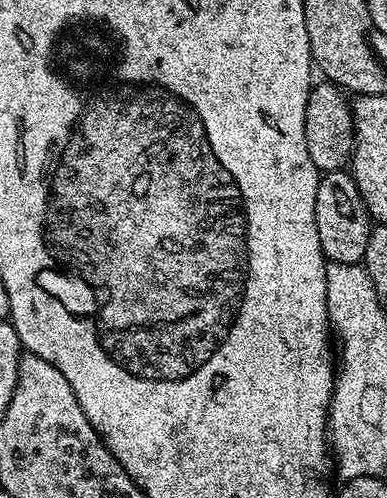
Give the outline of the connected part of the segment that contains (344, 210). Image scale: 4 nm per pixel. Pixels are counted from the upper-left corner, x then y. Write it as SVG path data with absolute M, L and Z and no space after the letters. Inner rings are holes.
M349 170L325 172L316 189L316 233L320 233L322 254L332 263L362 263L371 230L370 214Z

